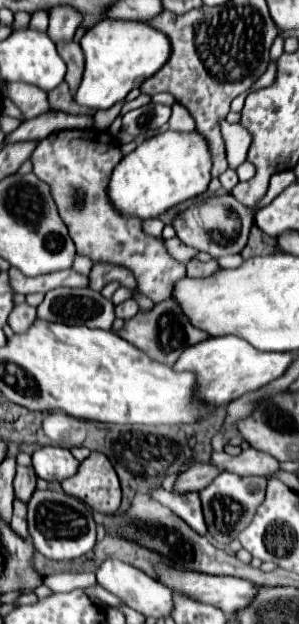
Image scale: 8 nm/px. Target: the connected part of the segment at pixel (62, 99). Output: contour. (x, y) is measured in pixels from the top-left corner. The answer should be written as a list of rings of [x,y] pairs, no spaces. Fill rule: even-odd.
[[[65,82],[59,84],[57,88],[53,88],[51,92],[47,92],[47,100],[49,100],[49,106],[53,110],[61,110],[61,112],[67,112],[67,114],[93,114],[93,110],[83,108],[73,100],[69,86]]]

